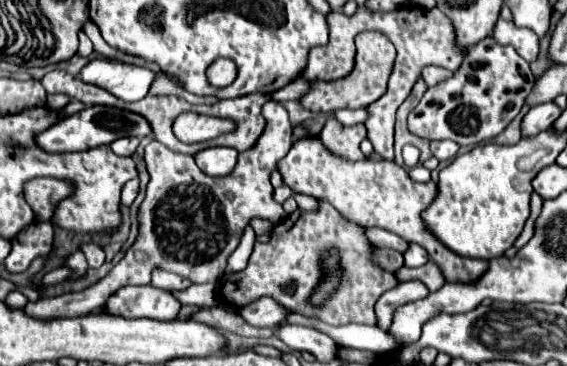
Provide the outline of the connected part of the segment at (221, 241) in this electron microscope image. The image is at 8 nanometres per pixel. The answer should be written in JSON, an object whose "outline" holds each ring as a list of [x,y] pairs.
{"outline":[[[269,99],[263,105],[265,129],[257,143],[239,153],[235,169],[225,177],[205,175],[191,155],[175,153],[163,147],[159,141],[151,141],[145,147],[145,165],[149,171],[149,185],[145,199],[137,211],[139,233],[135,243],[127,249],[123,259],[95,285],[89,285],[77,293],[65,293],[59,297],[43,297],[25,305],[25,313],[33,319],[71,319],[81,317],[103,307],[107,297],[119,287],[131,283],[149,283],[155,267],[181,275],[191,283],[217,283],[225,273],[227,259],[239,245],[241,233],[251,217],[269,219],[273,225],[283,221],[287,213],[273,201],[273,187],[269,183],[271,171],[277,161],[287,155],[293,145],[293,129],[287,111],[281,103]]]}

